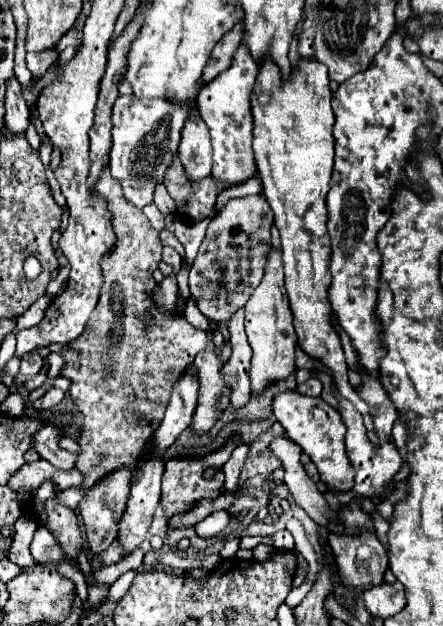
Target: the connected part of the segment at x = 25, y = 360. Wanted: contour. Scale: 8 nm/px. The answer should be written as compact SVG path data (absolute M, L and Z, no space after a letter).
M30 351L26 357L22 357L22 363L20 363L20 373L26 375L26 377L34 377L44 365L44 359L40 357L38 351Z

